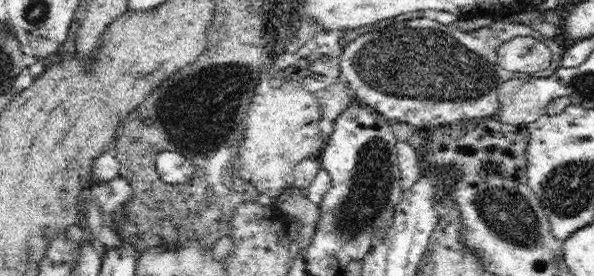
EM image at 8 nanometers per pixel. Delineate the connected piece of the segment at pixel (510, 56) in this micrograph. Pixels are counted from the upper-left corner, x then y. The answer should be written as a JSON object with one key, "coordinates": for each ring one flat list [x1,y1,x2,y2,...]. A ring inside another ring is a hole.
{"coordinates":[[526,39,502,43,496,55,497,62,504,69,528,75,548,68,552,59,551,49,546,44]]}

